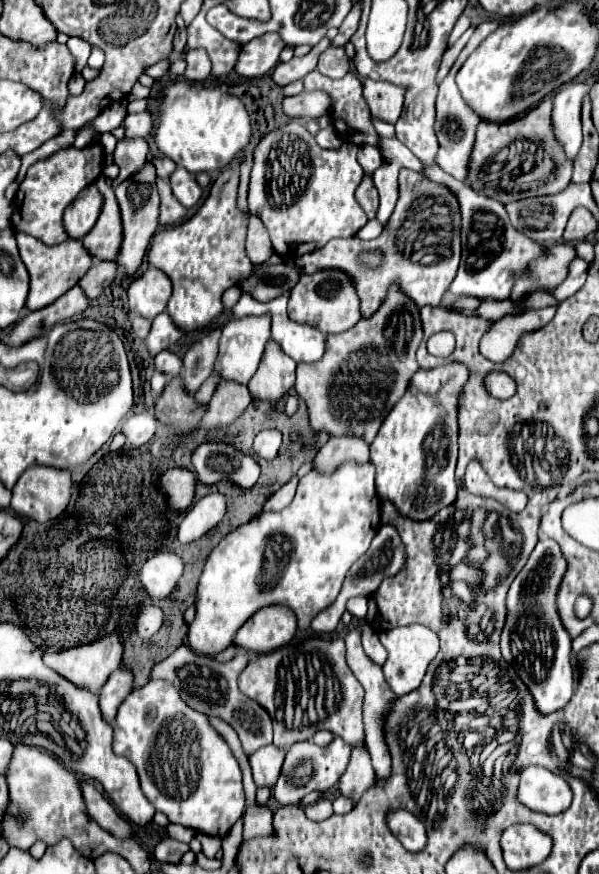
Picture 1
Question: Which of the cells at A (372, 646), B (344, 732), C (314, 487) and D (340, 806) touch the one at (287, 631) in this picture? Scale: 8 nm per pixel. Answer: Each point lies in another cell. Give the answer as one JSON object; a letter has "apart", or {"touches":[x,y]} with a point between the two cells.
{"A":"apart","B":{"touches":[271,650]},"C":{"touches":[267,606]},"D":"apart"}

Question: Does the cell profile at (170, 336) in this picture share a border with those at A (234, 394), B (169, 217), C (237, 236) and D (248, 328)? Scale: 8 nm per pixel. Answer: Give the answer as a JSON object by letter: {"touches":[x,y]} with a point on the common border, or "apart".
{"A":"apart","B":"apart","C":{"touches":[174,323]},"D":"apart"}

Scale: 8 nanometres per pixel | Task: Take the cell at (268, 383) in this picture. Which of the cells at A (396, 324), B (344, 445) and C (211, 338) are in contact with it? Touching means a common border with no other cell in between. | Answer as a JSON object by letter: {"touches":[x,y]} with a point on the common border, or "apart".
{"A":{"touches":[295,375]},"B":"apart","C":"apart"}

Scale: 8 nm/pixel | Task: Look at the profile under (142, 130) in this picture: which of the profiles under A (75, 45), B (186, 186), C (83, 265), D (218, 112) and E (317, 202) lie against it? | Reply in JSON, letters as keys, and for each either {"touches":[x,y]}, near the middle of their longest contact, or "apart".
{"A":"apart","B":"apart","C":"apart","D":{"touches":[154,123]},"E":"apart"}

